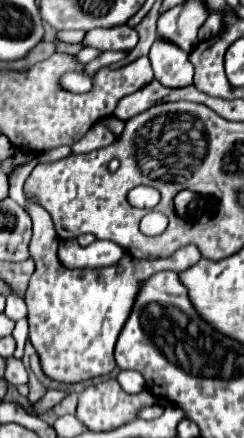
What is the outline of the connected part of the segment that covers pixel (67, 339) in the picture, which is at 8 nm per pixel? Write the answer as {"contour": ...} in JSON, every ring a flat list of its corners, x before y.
{"contour":[[26,198,26,212,34,222,30,254,36,262,36,272,30,278,28,296,24,296,24,300,28,304,30,342,40,356,44,374,64,384,110,374,116,368,114,344,132,310,138,282,160,270,188,270,202,258,200,250,194,244,188,244,164,260,136,260,124,256,118,264,108,268,70,270,58,262,56,250,60,238,56,236,50,214,32,198]]}

